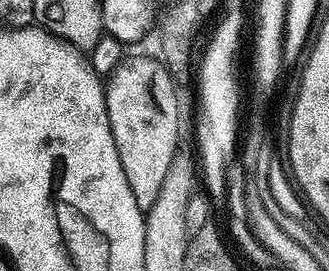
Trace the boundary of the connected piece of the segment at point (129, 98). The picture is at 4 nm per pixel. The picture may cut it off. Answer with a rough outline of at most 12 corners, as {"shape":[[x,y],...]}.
{"shape":[[160,58],[108,78],[111,137],[148,213],[179,150],[173,79]]}

